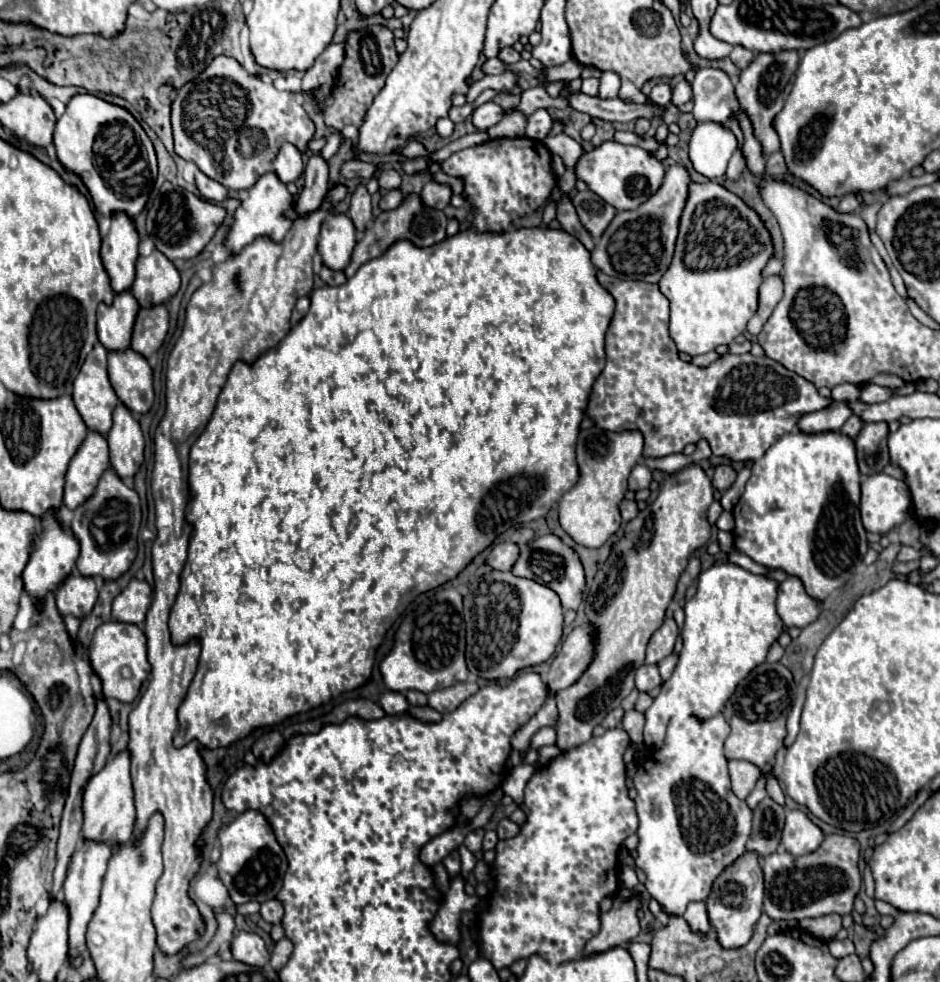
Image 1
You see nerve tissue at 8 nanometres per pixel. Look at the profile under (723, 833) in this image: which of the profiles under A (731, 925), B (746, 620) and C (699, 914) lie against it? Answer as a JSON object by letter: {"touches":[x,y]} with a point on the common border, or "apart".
{"A":{"touches":[721,872]},"B":{"touches":[665,733]},"C":{"touches":[692,902]}}

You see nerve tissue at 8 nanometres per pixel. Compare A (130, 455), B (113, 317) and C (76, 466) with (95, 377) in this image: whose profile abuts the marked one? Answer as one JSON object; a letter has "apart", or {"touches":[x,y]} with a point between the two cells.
{"A":{"touches":[112,420]},"B":{"touches":[103,346]},"C":{"touches":[98,432]}}

